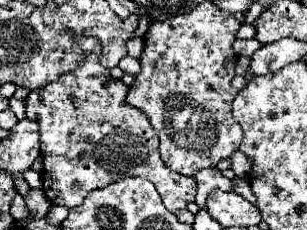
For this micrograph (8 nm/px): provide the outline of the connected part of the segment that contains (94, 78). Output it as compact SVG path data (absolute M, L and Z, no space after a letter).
M69 30L69 34L85 52L83 62L69 74L63 74L61 78L51 82L49 86L45 86L41 90L31 90L29 96L25 98L27 118L33 118L39 124L39 136L41 136L39 140L41 140L41 156L43 156L41 180L43 180L45 196L49 198L51 204L75 208L85 200L85 196L91 190L105 188L107 184L119 182L121 178L141 176L155 184L155 188L161 194L163 204L169 212L175 214L177 210L185 208L189 202L195 200L195 194L197 194L195 178L187 178L187 176L167 170L167 166L163 164L161 154L159 154L159 136L155 134L147 116L141 110L137 110L135 106L127 104L125 96L127 96L129 88L121 80L111 78L109 70L99 64L101 42L93 36L73 34L71 30Z

